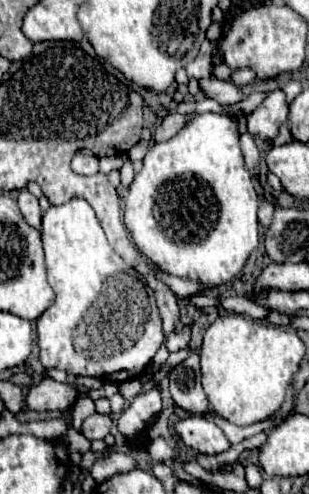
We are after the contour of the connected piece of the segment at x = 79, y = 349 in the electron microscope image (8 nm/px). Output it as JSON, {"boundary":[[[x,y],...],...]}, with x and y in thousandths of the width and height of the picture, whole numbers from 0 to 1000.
{"boundary":[[[230,405],[230,409],[210,409],[197,417],[165,417],[146,433],[139,433],[139,462],[133,462],[133,474],[139,474],[139,502],[146,502],[146,530],[152,530],[152,563],[159,563],[159,575],[178,591],[178,611],[172,619],[120,648],[120,700],[126,700],[126,717],[133,717],[133,737],[146,745],[191,745],[191,749],[210,749],[223,757],[243,757],[243,761],[301,761],[301,765],[327,765],[327,769],[353,769],[353,765],[372,765],[379,757],[405,753],[411,765],[450,765],[456,753],[469,753],[469,745],[489,737],[508,704],[528,696],[528,672],[521,672],[521,640],[515,640],[515,628],[508,628],[508,615],[502,615],[502,603],[495,603],[495,591],[476,583],[469,567],[411,534],[398,534],[398,526],[385,518],[372,518],[372,506],[353,498],[346,482],[340,482],[340,470],[320,453],[320,445],[307,441],[307,429],[301,421],[288,417],[288,409],[275,405]]]}

